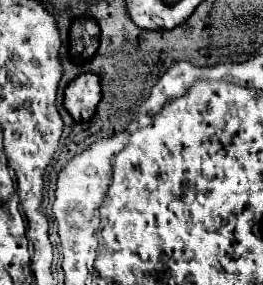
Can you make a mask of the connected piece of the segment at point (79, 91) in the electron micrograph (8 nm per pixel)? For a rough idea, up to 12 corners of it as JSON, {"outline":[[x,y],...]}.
{"outline":[[81,75],[65,89],[63,107],[85,123],[101,101],[95,75]]}

